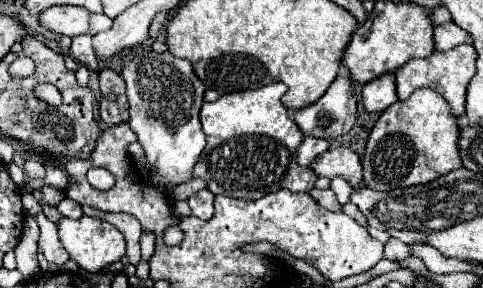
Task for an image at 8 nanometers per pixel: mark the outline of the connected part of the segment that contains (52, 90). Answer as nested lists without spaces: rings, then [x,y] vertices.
[[[39,84],[34,89],[34,95],[43,100],[43,102],[47,102],[49,106],[53,106],[53,108],[61,106],[61,94],[53,84]]]

